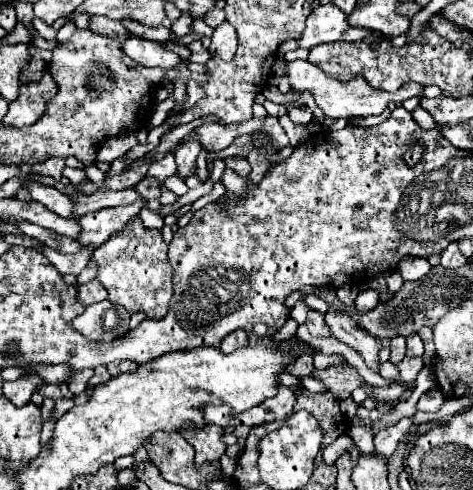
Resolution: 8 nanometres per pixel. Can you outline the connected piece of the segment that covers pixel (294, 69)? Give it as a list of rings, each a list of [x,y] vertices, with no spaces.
[[[293,61],[287,65],[289,69],[289,85],[293,91],[311,91],[315,95],[317,105],[323,109],[325,117],[367,117],[367,115],[381,115],[385,109],[389,109],[391,105],[399,105],[405,99],[411,97],[421,97],[423,95],[423,85],[415,85],[413,81],[409,81],[407,85],[401,85],[397,91],[383,91],[383,89],[371,89],[371,85],[367,85],[363,75],[353,75],[349,81],[341,81],[335,77],[327,77],[327,73],[323,73],[317,65],[311,65],[309,61]]]

